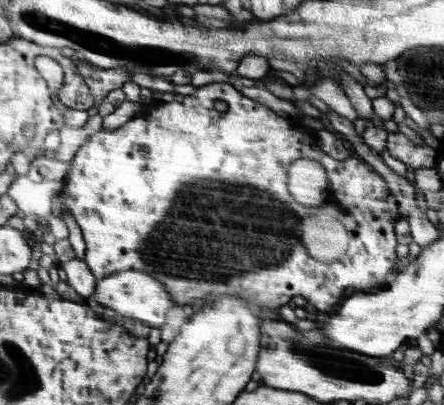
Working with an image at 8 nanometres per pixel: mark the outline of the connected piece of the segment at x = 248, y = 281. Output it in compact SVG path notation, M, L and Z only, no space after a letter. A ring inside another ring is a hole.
M213 82L213 83L210 83L210 84L208 84L208 85L205 85L205 86L201 86L201 87L198 87L198 89L197 89L197 91L195 91L195 93L193 93L193 95L189 95L189 96L185 96L185 99L183 99L183 102L182 102L182 103L179 103L179 101L173 101L173 102L172 102L172 103L166 103L166 102L160 102L160 105L158 105L158 106L149 106L149 108L148 108L148 109L147 109L147 110L146 110L146 111L145 111L145 112L144 112L144 111L143 111L143 112L142 112L142 114L140 114L140 115L139 115L139 116L138 116L138 117L137 117L137 118L133 118L133 119L131 119L131 121L129 121L129 122L128 122L128 123L125 123L125 125L123 125L123 126L122 126L122 127L119 127L119 128L117 128L117 129L113 129L113 130L111 130L111 129L102 129L102 130L99 130L99 131L97 131L97 132L95 132L95 133L93 133L93 134L91 134L91 135L89 135L89 137L87 137L87 140L85 140L85 142L83 142L83 144L81 144L81 147L80 147L80 149L79 149L79 150L78 150L78 151L77 151L77 152L76 152L76 155L75 155L75 156L74 156L74 157L73 157L73 160L72 160L72 162L69 162L69 163L68 163L68 165L69 165L69 168L67 168L67 175L64 175L64 176L65 176L65 179L64 179L64 180L63 180L63 182L64 182L64 187L65 187L65 190L63 190L63 197L65 197L65 205L67 205L67 207L69 207L69 212L71 212L71 215L73 215L73 217L75 217L75 221L77 221L77 225L79 225L79 227L80 227L80 228L81 228L81 232L83 232L83 239L84 239L84 241L85 241L85 243L86 243L86 250L85 250L85 257L84 257L84 259L85 259L85 263L87 263L87 267L89 267L89 269L91 269L91 271L92 271L92 273L93 273L93 277L95 277L95 279L96 279L96 280L97 280L97 281L99 281L99 280L100 280L100 279L103 279L103 278L104 278L104 277L107 277L107 276L108 276L108 275L111 275L111 274L114 274L114 273L117 273L117 272L122 272L122 271L127 271L127 270L129 270L129 269L132 269L132 270L143 270L143 272L145 272L145 273L151 273L151 277L153 277L153 278L155 278L155 279L157 279L157 280L159 280L159 282L163 282L163 286L165 286L165 289L167 289L167 290L169 290L169 293L171 293L171 298L173 298L173 301L175 301L175 302L177 302L177 304L179 304L179 306L182 306L182 307L183 307L183 305L186 305L186 304L194 304L194 305L195 305L195 306L197 306L197 305L200 305L200 304L201 304L201 303L202 303L202 302L205 302L205 301L207 301L207 300L209 300L209 299L215 299L215 298L217 298L217 297L221 297L221 296L225 296L225 295L227 295L227 294L237 294L237 296L241 296L241 298L243 298L243 300L249 300L249 304L251 304L251 305L260 305L260 306L262 306L262 307L269 307L269 309L274 309L274 310L275 310L275 309L276 309L276 307L279 307L279 305L285 305L285 303L289 303L289 299L291 299L291 297L295 297L295 295L301 295L301 297L305 297L305 299L307 299L307 301L309 301L309 303L311 303L311 305L315 305L315 307L317 307L317 309L319 309L319 311L326 311L326 312L327 312L327 313L328 313L328 314L331 314L331 313L334 313L334 312L336 312L336 310L337 310L337 309L339 309L339 307L337 307L337 305L342 305L342 303L343 303L343 302L345 302L345 300L347 300L347 299L349 299L349 297L351 297L351 296L353 296L353 295L355 295L355 293L359 293L359 291L365 291L365 289L367 289L367 290L369 290L369 287L377 287L377 285L381 285L381 283L383 283L383 281L385 281L385 279L389 279L389 278L388 278L388 277L387 277L387 275L385 275L385 273L389 273L389 271L391 271L391 269L393 269L393 265L395 265L395 263L397 263L397 261L399 261L399 257L397 257L397 249L395 249L395 247L397 247L397 239L395 239L395 231L393 231L393 229L395 229L395 223L397 223L397 221L399 221L399 217L401 217L401 213L399 213L399 209L397 209L397 201L395 201L395 197L393 197L393 192L392 192L392 191L389 191L389 187L387 187L387 182L385 182L385 180L384 180L384 179L383 179L383 176L381 176L381 174L379 174L379 172L377 172L377 171L376 171L376 170L375 170L375 169L374 169L374 168L373 168L373 167L372 167L372 166L371 166L371 165L370 165L370 164L367 164L367 163L365 163L365 161L363 161L363 160L362 160L362 159L361 159L361 158L359 158L359 159L355 159L355 158L352 158L352 157L349 157L349 159L345 159L345 160L344 160L344 161L339 161L339 159L333 159L333 157L329 157L329 155L327 155L327 153L323 153L323 151L321 151L321 149L319 149L319 147L317 147L317 145L315 145L315 143L313 143L313 141L311 141L311 137L309 137L309 135L305 135L305 133L303 133L303 131L301 131L301 129L299 129L299 127L295 127L295 125L291 125L291 123L289 123L289 121L287 121L287 119L283 119L283 117L279 117L279 115L275 115L275 113L273 113L273 111L271 111L271 109L269 109L269 107L265 107L265 105L261 105L261 103L257 103L257 101L252 101L252 100L251 100L251 99L249 99L249 97L245 97L245 95L241 95L241 93L239 93L239 91L237 91L237 89L236 89L236 87L231 87L231 83L229 83L229 82ZM217 101L221 101L221 103L225 103L225 105L227 105L227 107L225 107L225 111L217 111L217 109L215 109L215 103L217 103ZM299 159L311 159L311 160L312 160L312 161L315 161L315 162L316 162L316 163L319 163L319 164L320 164L320 165L321 165L321 166L322 166L322 167L323 167L323 168L324 168L324 169L325 169L325 172L327 172L327 177L328 177L328 183L329 183L329 185L328 185L328 187L329 187L329 193L330 193L330 195L329 195L329 197L328 197L328 199L327 199L327 201L326 201L326 203L323 203L323 204L321 204L321 205L320 205L320 206L315 206L315 207L311 207L311 206L306 206L306 205L303 205L303 204L300 204L300 203L299 203L299 202L296 202L296 201L295 201L295 199L293 199L293 196L291 196L291 194L290 194L290 193L289 193L289 190L288 190L288 189L287 189L287 172L288 172L288 170L289 170L289 167L290 167L290 166L291 166L291 165L292 165L292 164L293 164L293 163L294 163L294 162L295 162L295 161L298 161L298 160L299 160ZM319 214L331 214L331 215L333 215L333 217L337 217L337 219L339 219L339 220L338 220L338 221L339 221L339 222L341 222L341 223L342 223L342 225L343 225L343 226L344 226L344 227L345 227L345 228L346 228L346 231L347 231L347 234L348 234L348 235L349 235L349 238L350 238L350 242L349 242L349 249L348 249L348 251L347 251L347 253L346 253L346 255L343 255L343 256L341 256L341 257L339 257L339 259L338 259L338 260L335 260L335 261L334 261L334 263L331 263L331 261L327 261L327 263L321 263L321 261L319 261L319 260L316 260L316 259L313 259L313 255L309 255L309 253L306 253L306 252L305 252L305 251L304 251L304 249L303 249L303 247L301 247L301 237L300 237L300 222L301 222L301 221L303 221L303 217L308 217L308 216L313 216L313 215L319 215Z

